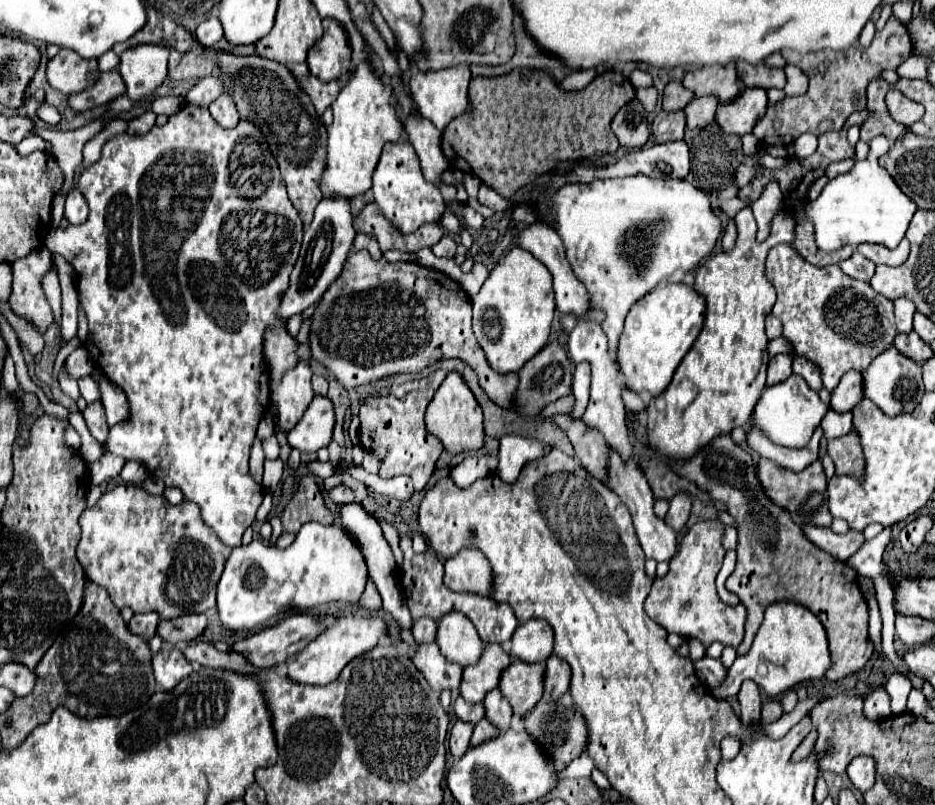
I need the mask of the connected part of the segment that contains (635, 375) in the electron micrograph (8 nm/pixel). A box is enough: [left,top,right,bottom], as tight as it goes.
[616,283,706,397]

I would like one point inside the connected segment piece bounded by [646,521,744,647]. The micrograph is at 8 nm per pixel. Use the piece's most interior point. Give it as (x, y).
(684, 601)

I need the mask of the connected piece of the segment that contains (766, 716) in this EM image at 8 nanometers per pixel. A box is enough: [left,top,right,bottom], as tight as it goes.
[762,701,782,723]

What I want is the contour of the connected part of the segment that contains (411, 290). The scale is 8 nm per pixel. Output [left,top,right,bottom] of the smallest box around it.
[310,251,518,409]

